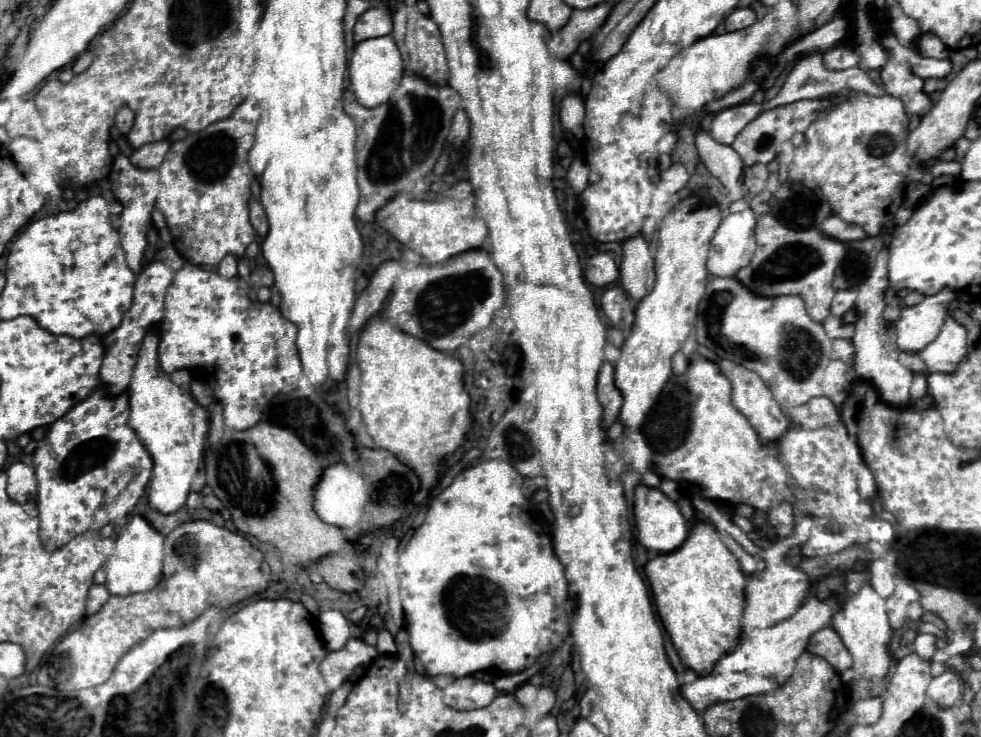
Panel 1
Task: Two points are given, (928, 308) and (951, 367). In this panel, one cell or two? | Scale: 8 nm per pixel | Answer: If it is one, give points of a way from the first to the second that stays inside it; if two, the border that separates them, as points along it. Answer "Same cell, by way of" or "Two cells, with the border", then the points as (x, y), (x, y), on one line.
Two cells, with the border (918, 354), (919, 351), (922, 351), (938, 337), (946, 318), (950, 316)

